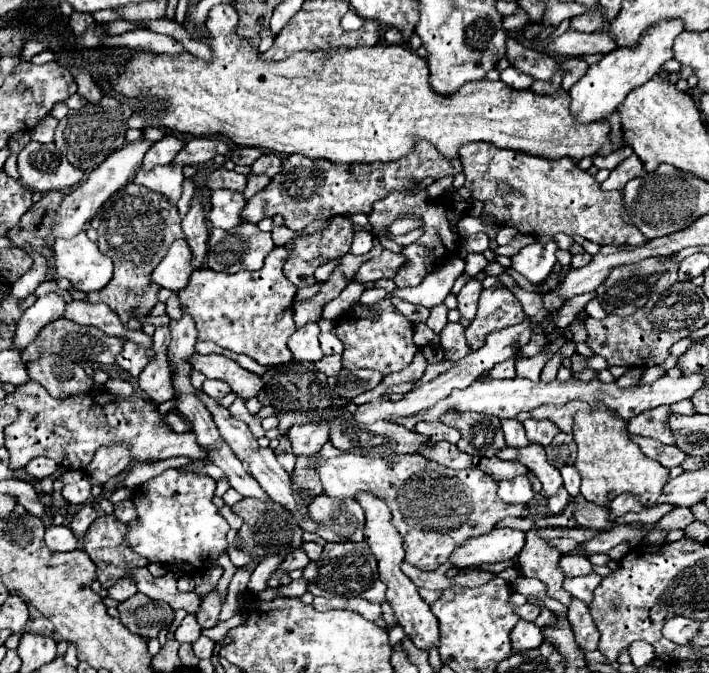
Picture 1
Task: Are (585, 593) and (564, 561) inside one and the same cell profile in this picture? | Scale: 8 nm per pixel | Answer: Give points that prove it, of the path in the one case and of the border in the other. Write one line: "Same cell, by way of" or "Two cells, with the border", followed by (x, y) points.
Two cells, with the border (566, 577), (576, 578), (594, 573)

